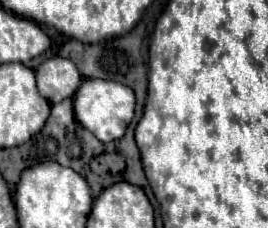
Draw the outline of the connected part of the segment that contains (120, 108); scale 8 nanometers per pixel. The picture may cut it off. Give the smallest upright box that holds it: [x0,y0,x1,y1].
[73,78,135,142]

